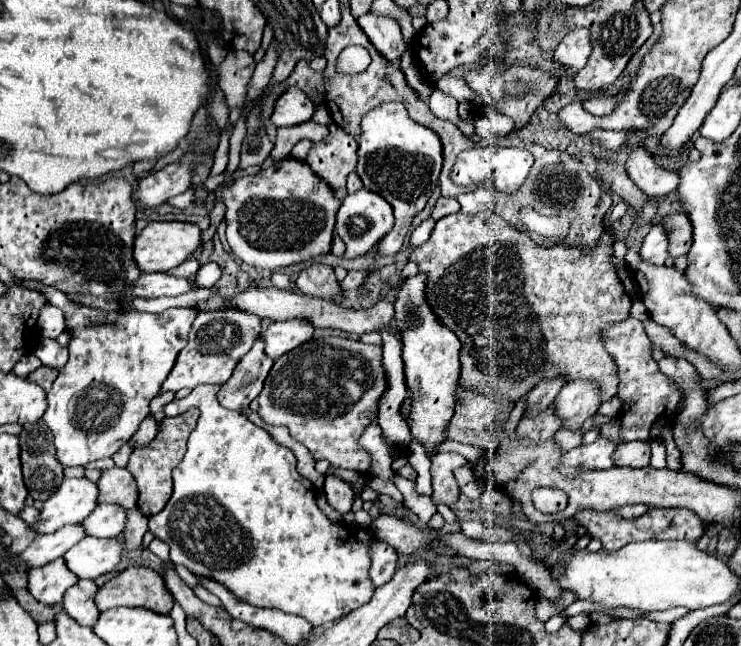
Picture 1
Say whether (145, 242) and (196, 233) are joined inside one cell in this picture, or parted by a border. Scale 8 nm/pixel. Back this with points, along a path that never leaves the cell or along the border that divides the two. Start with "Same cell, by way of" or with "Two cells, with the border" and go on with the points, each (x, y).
Same cell, by way of (170, 244)

